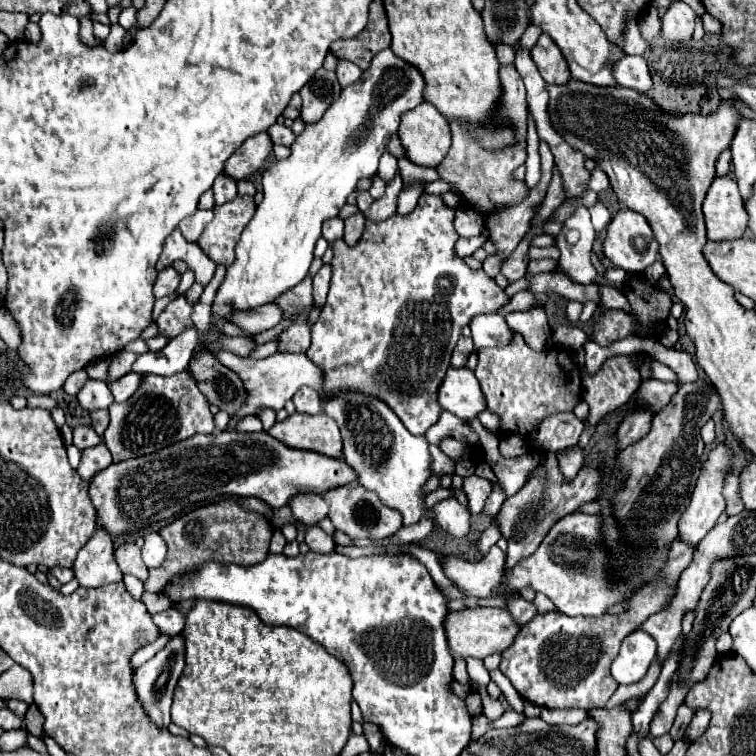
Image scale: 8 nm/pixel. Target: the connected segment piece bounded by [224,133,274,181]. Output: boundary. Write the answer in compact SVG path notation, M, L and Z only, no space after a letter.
M256 133L254 137L250 137L250 141L246 141L246 145L242 145L242 149L238 149L238 153L230 157L230 161L226 161L224 173L234 177L236 181L250 177L266 163L272 147L274 143L270 141L268 133Z

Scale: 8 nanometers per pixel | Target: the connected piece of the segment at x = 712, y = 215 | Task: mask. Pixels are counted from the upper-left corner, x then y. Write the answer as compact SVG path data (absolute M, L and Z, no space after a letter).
M716 177L704 199L704 217L710 241L740 239L746 231L748 213L732 177Z

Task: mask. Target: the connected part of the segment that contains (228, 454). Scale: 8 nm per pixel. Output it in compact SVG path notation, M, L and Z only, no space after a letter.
M220 431L212 435L194 435L186 441L150 453L146 457L128 459L122 463L112 463L110 469L100 471L90 481L90 497L98 511L98 525L102 525L110 535L120 535L124 531L144 529L150 523L172 519L184 511L184 501L198 503L216 499L220 495L234 497L258 497L270 507L278 509L290 503L298 493L316 493L324 495L330 489L358 481L354 469L346 465L344 459L322 457L322 453L310 453L304 449L290 449L282 441L270 437L266 431L260 433L238 433L238 431Z

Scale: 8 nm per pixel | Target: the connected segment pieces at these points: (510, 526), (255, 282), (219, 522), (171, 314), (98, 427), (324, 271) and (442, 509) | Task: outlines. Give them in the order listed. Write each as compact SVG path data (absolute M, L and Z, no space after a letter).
M546 453L542 457L542 463L548 467L548 475L550 479L544 481L540 477L530 479L514 497L510 497L502 509L498 511L498 515L494 517L494 521L498 523L502 537L508 541L508 553L506 553L506 573L520 563L522 559L526 559L528 555L532 555L538 545L542 543L542 539L546 537L546 533L552 529L552 525L572 513L574 509L578 509L582 503L586 501L594 501L598 497L598 481L600 481L600 473L598 473L598 463L590 463L588 467L582 467L580 473L576 475L574 481L570 483L562 483L562 475L558 473L558 461L554 455Z
M390 49L376 53L370 61L370 67L362 73L360 81L342 89L340 97L330 105L320 121L314 125L306 125L306 129L296 137L292 145L292 155L284 161L272 163L264 175L264 199L258 205L254 217L246 225L238 247L236 261L226 271L224 283L220 285L214 299L214 313L220 317L228 315L228 309L252 309L258 305L272 303L280 293L298 285L310 269L314 257L314 245L322 235L322 223L330 217L338 217L338 211L346 205L350 193L354 193L356 183L364 177L374 177L378 173L378 159L388 151L388 141L394 133L398 133L400 117L404 111L410 111L424 103L424 77L414 65L396 57Z
M234 499L198 507L160 529L162 539L168 543L168 555L160 567L150 569L150 577L144 583L144 587L150 593L162 593L164 585L174 575L190 571L202 561L220 561L220 563L234 563L234 565L262 563L268 555L272 533L274 529L264 515L256 511L248 511Z
M184 295L176 297L158 317L156 325L158 325L158 331L162 337L176 337L178 333L182 333L182 329L188 329L192 327L192 305L186 301Z
M108 409L92 411L92 413L90 413L90 417L92 417L92 427L94 427L94 431L102 437L102 435L104 435L104 431L106 431L106 427L108 427L108 421L110 421Z
M324 265L316 273L316 277L314 277L314 305L324 305L328 285L330 285L330 277L332 277L332 265Z
M448 497L434 505L434 521L454 537L464 537L470 529L470 511L456 497Z

